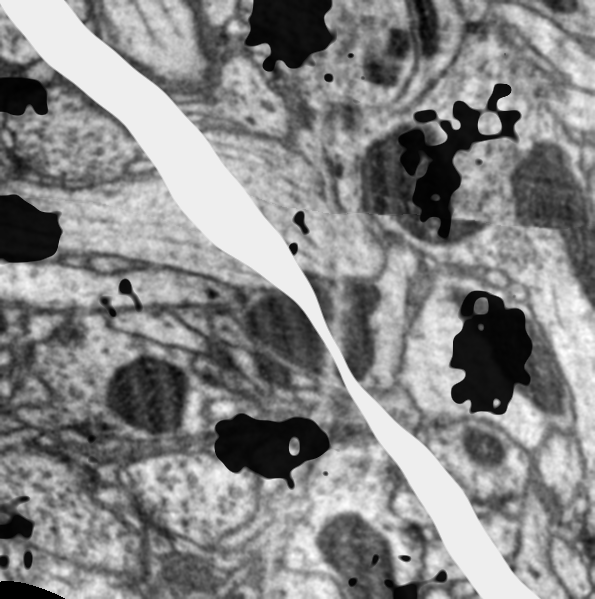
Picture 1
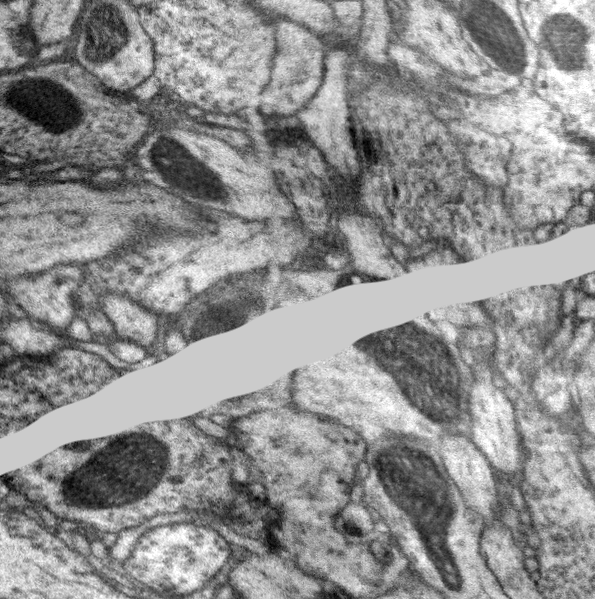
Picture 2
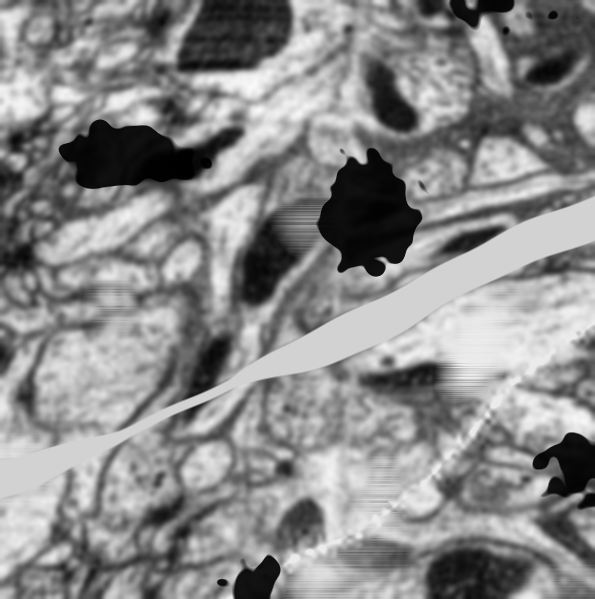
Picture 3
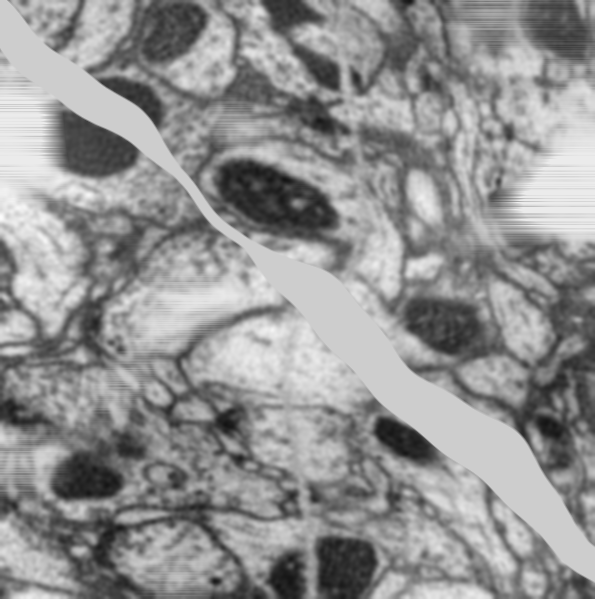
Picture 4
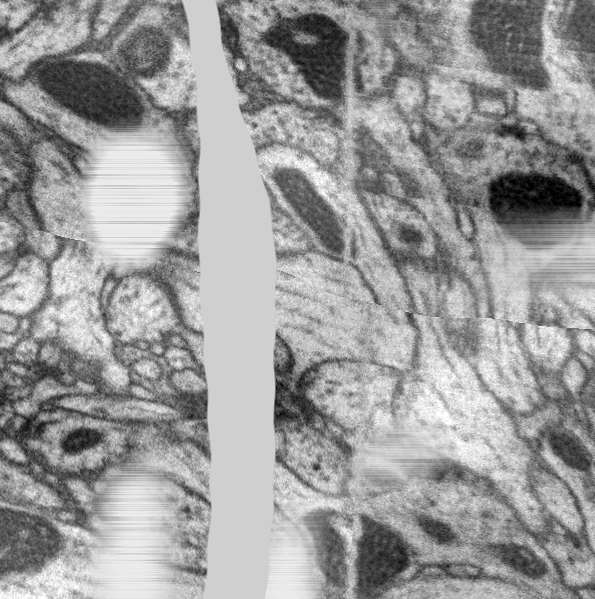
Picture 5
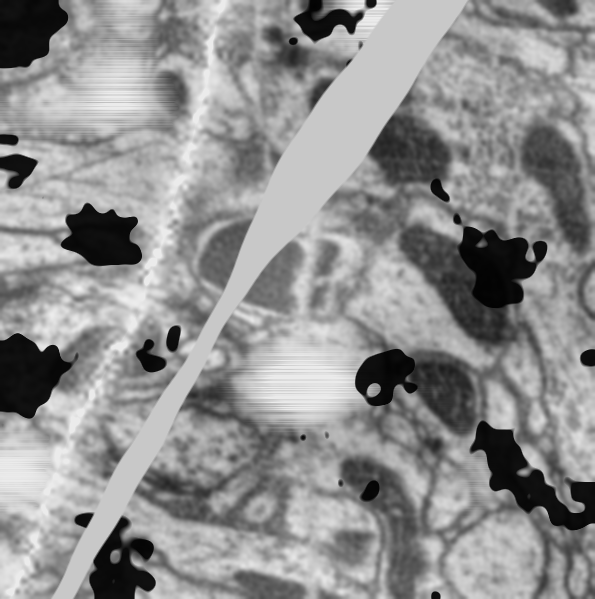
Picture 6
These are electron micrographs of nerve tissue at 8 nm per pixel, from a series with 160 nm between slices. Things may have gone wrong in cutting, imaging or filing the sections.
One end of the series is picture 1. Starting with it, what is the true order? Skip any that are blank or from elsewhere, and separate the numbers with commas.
1, 6, 2, 4, 5, 3

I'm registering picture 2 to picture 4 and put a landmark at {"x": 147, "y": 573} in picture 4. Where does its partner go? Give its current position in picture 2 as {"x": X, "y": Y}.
{"x": 151, "y": 583}

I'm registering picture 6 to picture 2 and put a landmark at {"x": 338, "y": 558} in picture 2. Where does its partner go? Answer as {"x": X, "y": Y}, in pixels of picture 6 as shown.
{"x": 364, "y": 463}

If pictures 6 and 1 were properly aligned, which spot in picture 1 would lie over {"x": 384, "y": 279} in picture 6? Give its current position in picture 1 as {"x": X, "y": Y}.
{"x": 409, "y": 331}

